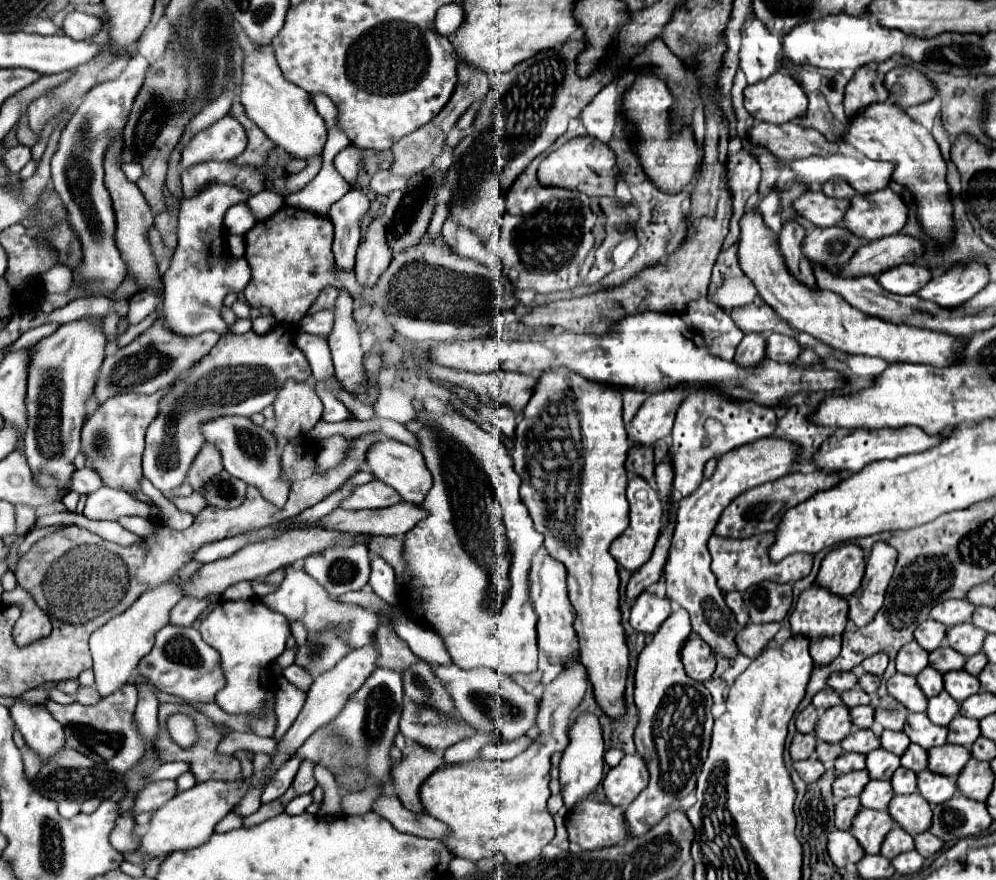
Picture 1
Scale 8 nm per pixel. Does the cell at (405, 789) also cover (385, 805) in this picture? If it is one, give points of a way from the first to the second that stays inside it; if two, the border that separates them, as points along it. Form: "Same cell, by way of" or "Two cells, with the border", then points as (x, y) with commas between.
Two cells, with the border (391, 791), (398, 796), (400, 802), (405, 807), (408, 807), (408, 810), (424, 813)

